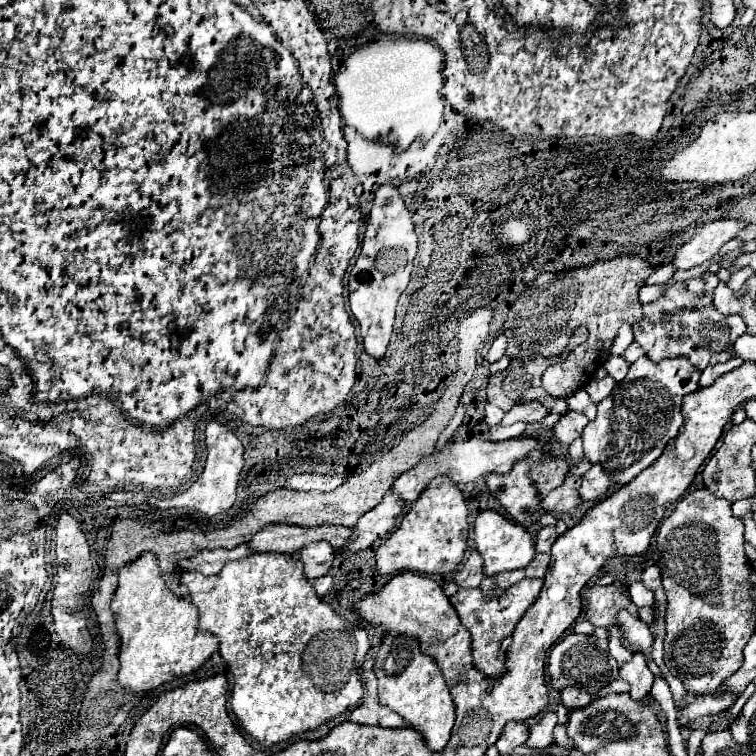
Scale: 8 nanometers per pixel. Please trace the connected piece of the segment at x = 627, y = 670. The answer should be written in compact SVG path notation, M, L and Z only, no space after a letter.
M633 653L633 659L619 667L619 677L631 685L629 695L635 701L641 701L653 685L653 673L649 671L647 661L641 653Z

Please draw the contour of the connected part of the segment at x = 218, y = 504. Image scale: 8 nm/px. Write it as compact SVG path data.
M209 423L205 429L205 445L207 445L207 461L205 469L199 475L199 479L181 495L173 497L173 505L185 507L185 509L195 509L203 517L215 517L223 511L227 511L235 503L235 487L237 487L237 477L243 467L243 445L241 441L227 431L221 423Z

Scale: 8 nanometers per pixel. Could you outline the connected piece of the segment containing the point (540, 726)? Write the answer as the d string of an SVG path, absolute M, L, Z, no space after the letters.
M543 711L539 723L529 727L529 739L527 745L535 749L543 749L549 743L553 743L553 727L557 725L557 715L553 711Z

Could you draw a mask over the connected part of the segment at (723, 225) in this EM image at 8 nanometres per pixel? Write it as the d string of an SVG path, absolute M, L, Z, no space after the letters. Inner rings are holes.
M733 219L705 223L687 243L677 247L677 253L671 257L669 263L675 269L691 269L695 265L701 265L703 261L711 259L723 243L733 239L745 225L747 223Z

